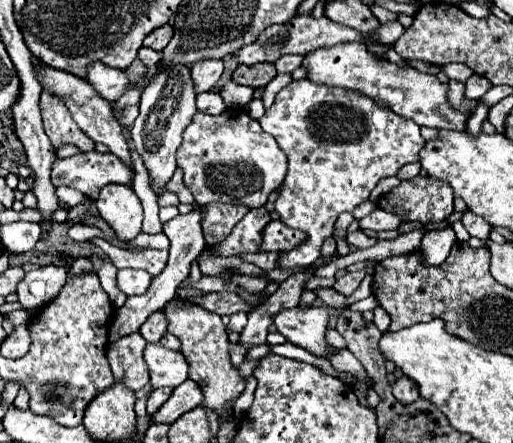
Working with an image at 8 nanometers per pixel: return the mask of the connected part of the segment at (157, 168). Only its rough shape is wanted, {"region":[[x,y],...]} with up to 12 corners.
{"region":[[171,65],[141,93],[131,127],[153,175],[177,169],[181,133],[197,111],[189,67]]}

